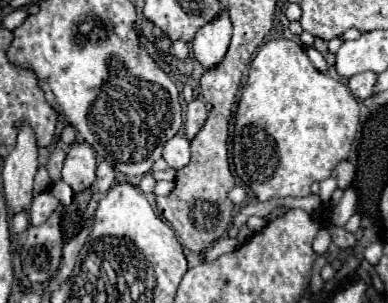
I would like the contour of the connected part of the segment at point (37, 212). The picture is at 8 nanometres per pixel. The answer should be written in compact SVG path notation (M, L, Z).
M40 192L30 204L30 224L40 226L58 206L60 206L58 198L54 198L50 192Z

